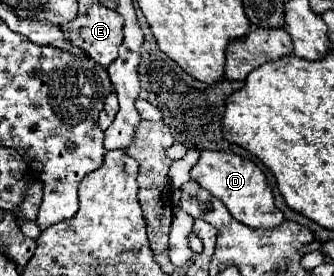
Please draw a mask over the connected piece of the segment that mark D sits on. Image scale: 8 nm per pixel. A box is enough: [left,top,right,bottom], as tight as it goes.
[191,151,283,229]

